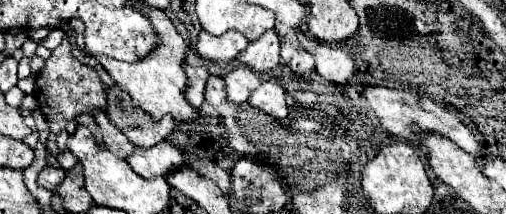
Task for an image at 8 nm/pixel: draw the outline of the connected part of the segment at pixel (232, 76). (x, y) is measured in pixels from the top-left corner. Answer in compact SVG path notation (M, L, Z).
M237 67L235 71L227 73L223 79L227 83L227 99L233 103L247 101L251 91L255 91L261 85L257 73L253 73L249 67Z

